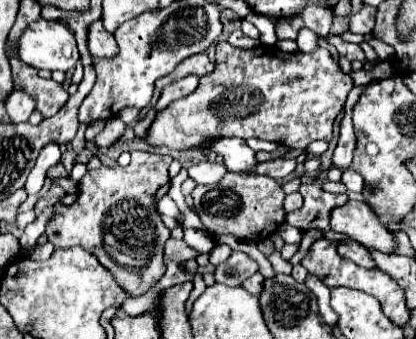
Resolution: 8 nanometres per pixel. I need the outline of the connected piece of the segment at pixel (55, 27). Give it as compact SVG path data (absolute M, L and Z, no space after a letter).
M37 19L23 31L17 53L35 69L49 71L69 71L79 59L73 33L63 23L45 19Z

